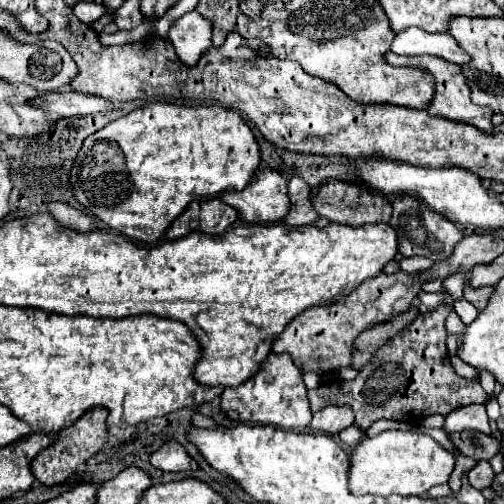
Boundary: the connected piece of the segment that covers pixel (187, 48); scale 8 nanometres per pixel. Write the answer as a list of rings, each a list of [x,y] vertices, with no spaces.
[[[196,11],[186,13],[178,21],[172,23],[168,31],[168,39],[172,41],[178,59],[184,65],[196,65],[200,55],[212,47],[210,43],[212,25],[208,19],[200,17]]]

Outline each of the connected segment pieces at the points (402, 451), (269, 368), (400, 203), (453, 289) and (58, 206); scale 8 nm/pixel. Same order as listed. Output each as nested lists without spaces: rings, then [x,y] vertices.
[[[382,431],[372,439],[364,439],[352,453],[350,453],[350,491],[354,495],[422,495],[434,485],[442,485],[448,481],[454,465],[454,457],[448,449],[444,449],[436,439],[422,431]]]
[[[270,353],[262,363],[262,371],[244,381],[238,387],[226,387],[222,393],[222,411],[234,423],[254,423],[254,425],[272,425],[278,429],[302,431],[310,425],[312,413],[306,397],[306,387],[298,367],[292,363],[290,355]]]
[[[396,197],[392,201],[390,225],[398,233],[398,243],[400,243],[398,249],[404,257],[428,257],[428,259],[440,261],[440,259],[446,259],[452,253],[454,245],[464,237],[464,233],[454,223],[430,211],[426,205],[414,201],[412,197]]]
[[[456,273],[456,275],[452,275],[450,279],[446,279],[444,281],[444,289],[454,297],[454,299],[462,299],[464,295],[462,295],[462,287],[464,287],[464,273]]]
[[[48,203],[48,213],[58,221],[62,223],[64,227],[70,227],[74,231],[92,231],[96,229],[96,223],[84,215],[82,211],[66,205],[66,203]]]

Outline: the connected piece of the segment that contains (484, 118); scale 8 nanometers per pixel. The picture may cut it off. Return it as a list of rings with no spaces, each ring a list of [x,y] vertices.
[[[386,53],[384,59],[390,63],[390,65],[402,65],[402,67],[418,67],[418,69],[426,69],[432,77],[434,77],[434,97],[430,101],[430,105],[426,107],[428,115],[438,115],[438,117],[446,117],[446,119],[454,119],[454,121],[462,121],[462,123],[470,123],[474,127],[478,127],[480,131],[486,131],[490,133],[494,129],[490,117],[492,117],[492,109],[488,107],[480,107],[480,105],[474,105],[470,101],[470,87],[466,83],[466,77],[462,75],[460,67],[456,63],[450,63],[450,61],[444,61],[442,57],[400,57],[396,53]]]

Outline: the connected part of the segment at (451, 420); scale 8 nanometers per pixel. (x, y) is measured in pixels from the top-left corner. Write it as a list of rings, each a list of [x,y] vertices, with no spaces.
[[[472,403],[466,407],[460,407],[458,411],[452,411],[444,419],[444,433],[450,437],[454,431],[473,430],[491,435],[490,420],[486,407],[482,403]]]

